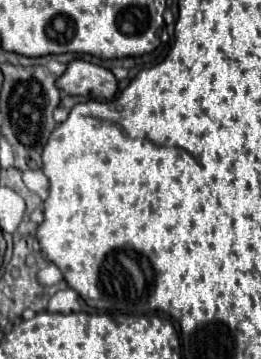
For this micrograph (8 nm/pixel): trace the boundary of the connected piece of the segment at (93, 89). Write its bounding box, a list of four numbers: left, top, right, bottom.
[57,60,117,100]

